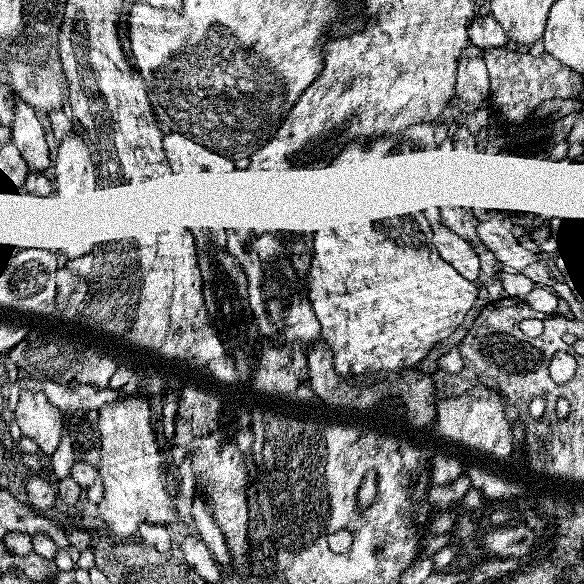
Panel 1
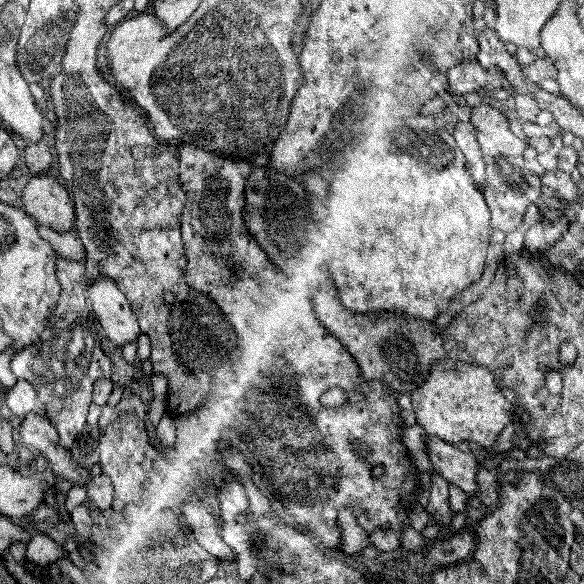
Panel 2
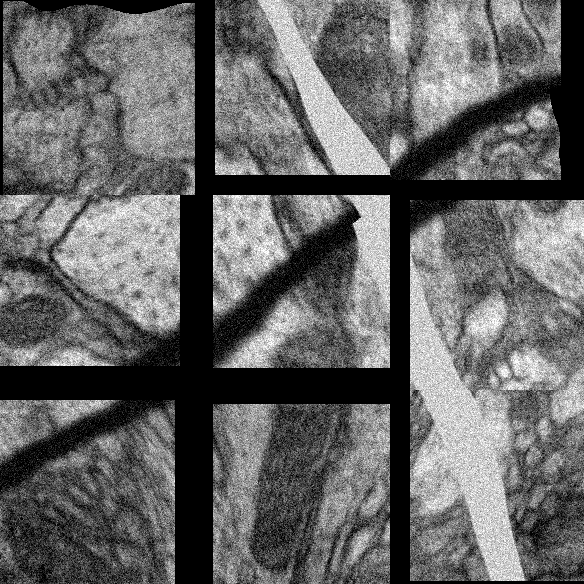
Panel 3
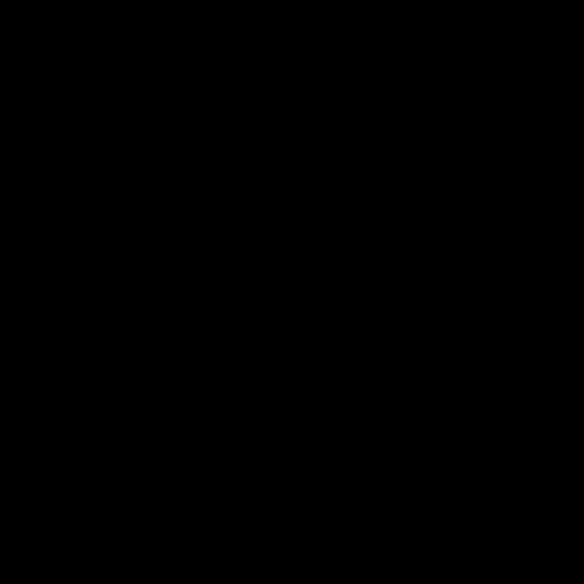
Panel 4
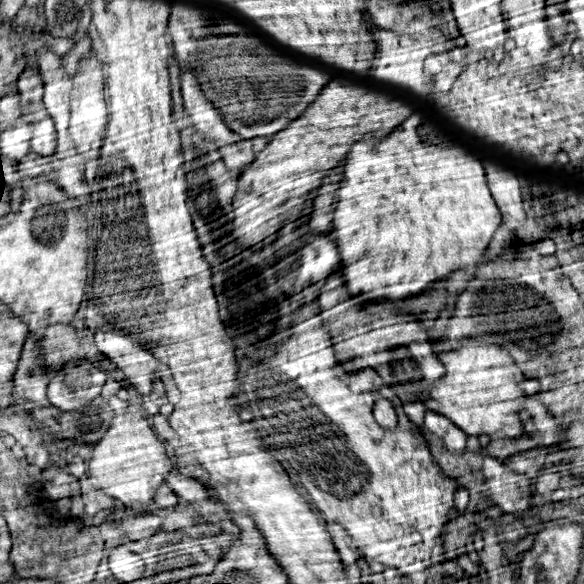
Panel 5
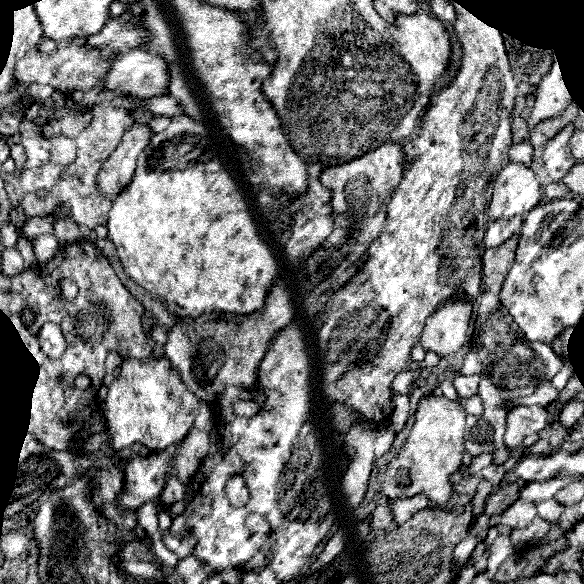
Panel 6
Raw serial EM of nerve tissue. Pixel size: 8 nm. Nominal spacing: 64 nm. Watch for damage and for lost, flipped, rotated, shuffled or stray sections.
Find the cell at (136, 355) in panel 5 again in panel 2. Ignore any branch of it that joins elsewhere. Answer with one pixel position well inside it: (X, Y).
(120, 326)

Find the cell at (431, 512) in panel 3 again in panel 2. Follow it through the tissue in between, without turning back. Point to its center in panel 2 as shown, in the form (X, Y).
(139, 475)

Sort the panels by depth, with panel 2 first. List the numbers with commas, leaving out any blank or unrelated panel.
2, 6, 1, 3, 5

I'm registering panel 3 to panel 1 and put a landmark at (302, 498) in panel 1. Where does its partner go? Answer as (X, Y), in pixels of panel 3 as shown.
(276, 522)

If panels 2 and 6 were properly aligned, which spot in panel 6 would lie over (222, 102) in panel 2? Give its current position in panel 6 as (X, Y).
(351, 108)

